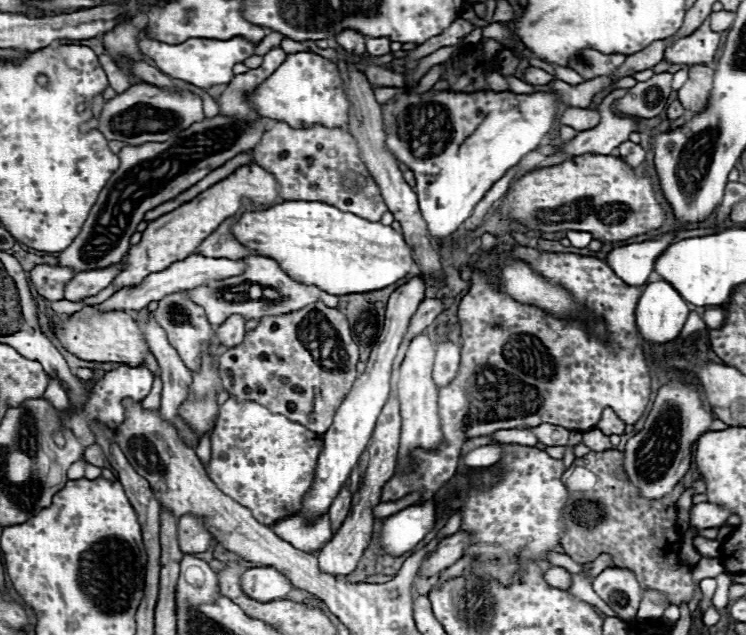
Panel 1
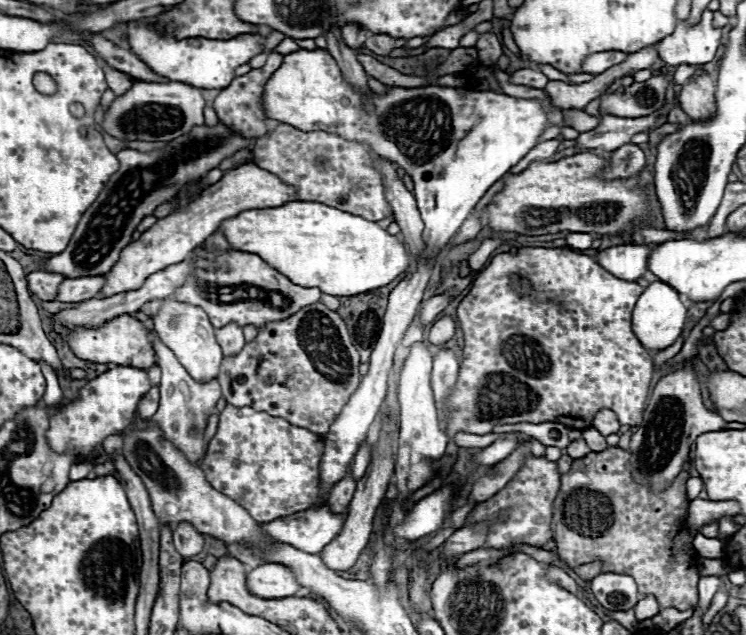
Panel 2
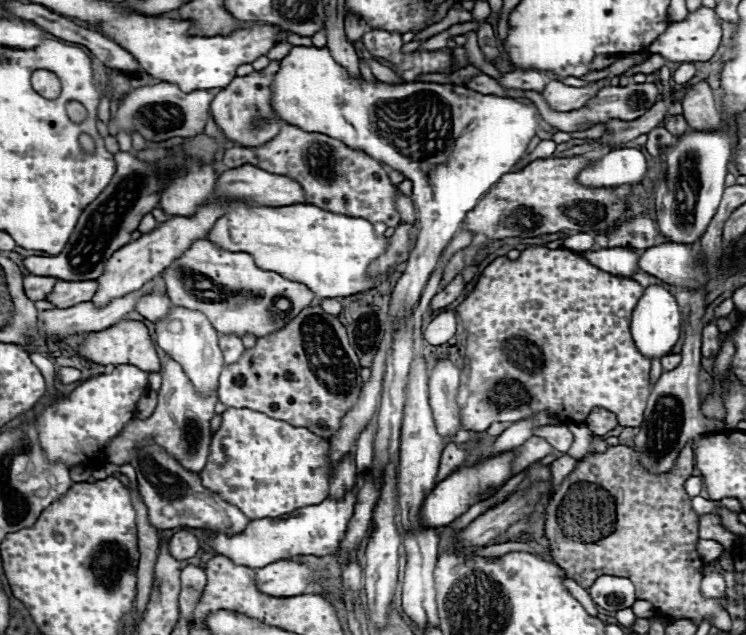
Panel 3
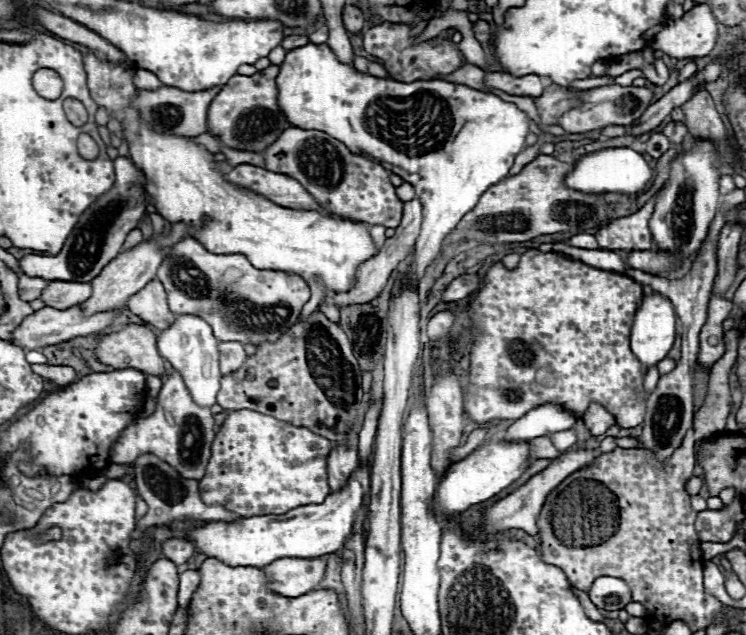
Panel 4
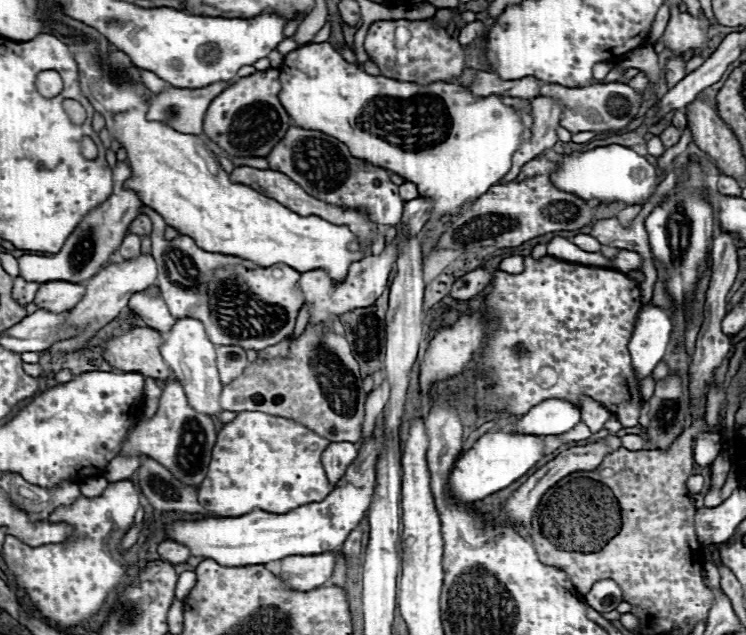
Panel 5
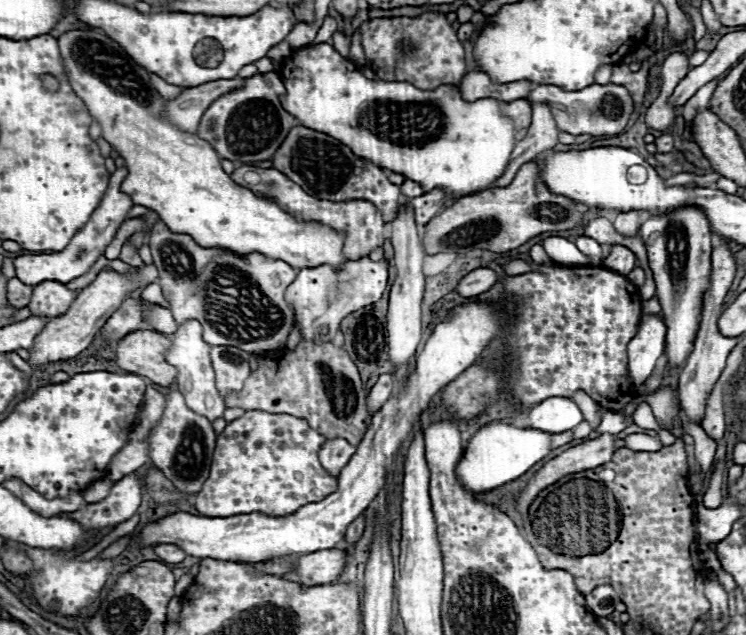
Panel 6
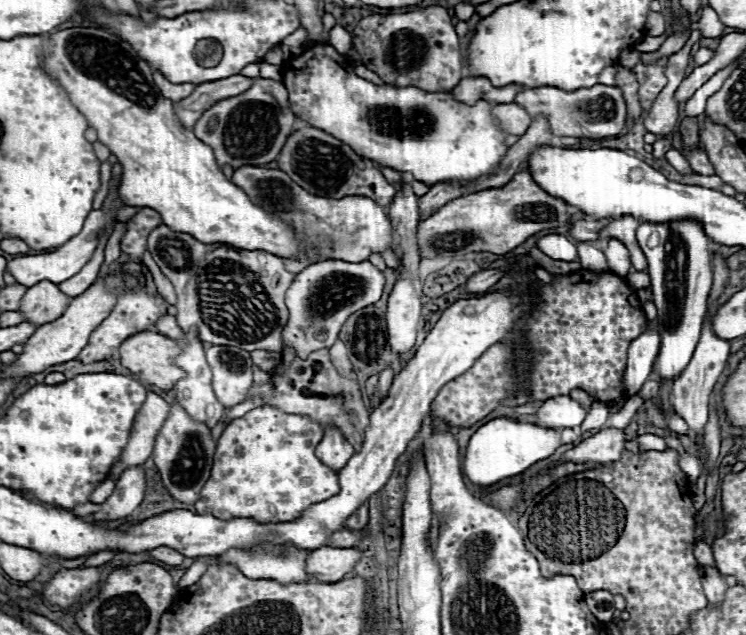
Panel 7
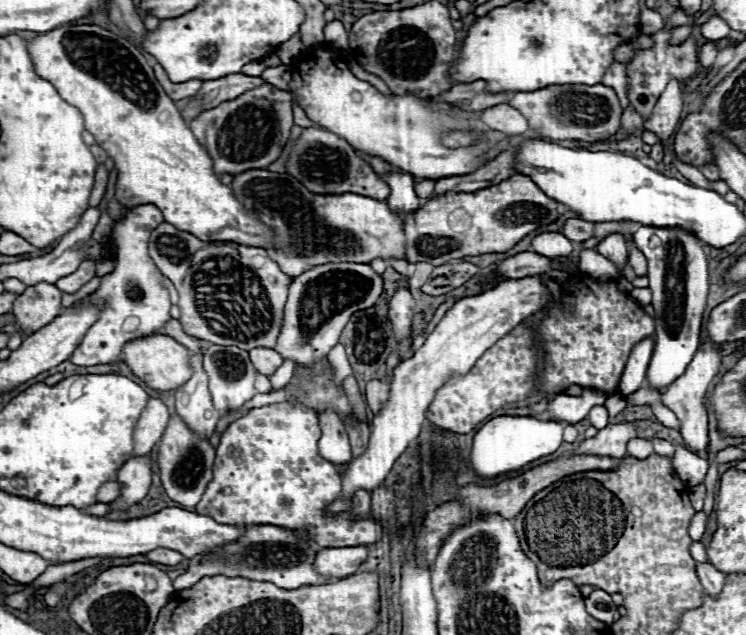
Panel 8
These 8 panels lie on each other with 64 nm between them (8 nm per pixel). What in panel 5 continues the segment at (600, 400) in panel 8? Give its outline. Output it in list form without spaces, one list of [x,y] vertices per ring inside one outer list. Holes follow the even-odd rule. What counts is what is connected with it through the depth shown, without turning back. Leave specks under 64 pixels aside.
[[[546,400],[526,412],[514,426],[514,434],[556,436],[572,430],[580,422],[580,410],[564,400]]]

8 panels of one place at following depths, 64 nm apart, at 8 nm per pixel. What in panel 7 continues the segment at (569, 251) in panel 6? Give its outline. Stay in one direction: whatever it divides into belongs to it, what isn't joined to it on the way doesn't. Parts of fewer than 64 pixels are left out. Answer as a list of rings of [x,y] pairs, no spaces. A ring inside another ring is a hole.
[[[548,234],[538,240],[538,248],[550,256],[552,260],[562,260],[562,262],[578,262],[578,252],[576,244],[568,240],[566,236],[560,234]]]

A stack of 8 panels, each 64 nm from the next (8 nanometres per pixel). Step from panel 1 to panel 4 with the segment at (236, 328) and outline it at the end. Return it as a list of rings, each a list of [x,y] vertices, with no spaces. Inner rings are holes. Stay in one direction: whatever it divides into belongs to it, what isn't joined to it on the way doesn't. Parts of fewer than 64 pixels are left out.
[[[220,342],[220,370],[222,374],[230,374],[242,366],[246,360],[244,346],[240,342]]]

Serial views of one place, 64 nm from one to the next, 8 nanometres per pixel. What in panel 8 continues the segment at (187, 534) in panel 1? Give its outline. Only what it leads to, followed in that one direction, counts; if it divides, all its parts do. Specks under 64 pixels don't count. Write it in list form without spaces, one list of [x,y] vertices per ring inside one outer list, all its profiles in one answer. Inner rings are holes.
[[[156,548],[152,552],[146,554],[150,558],[150,562],[158,562],[158,564],[166,564],[166,566],[176,566],[184,560],[184,556],[176,550],[168,550],[168,548]]]

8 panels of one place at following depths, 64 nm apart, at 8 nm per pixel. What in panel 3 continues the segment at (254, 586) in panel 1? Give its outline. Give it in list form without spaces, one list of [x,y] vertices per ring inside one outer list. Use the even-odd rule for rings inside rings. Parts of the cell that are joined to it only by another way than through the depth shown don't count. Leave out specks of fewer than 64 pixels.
[[[278,560],[256,570],[256,588],[266,596],[298,596],[310,584],[310,570],[304,564]]]

